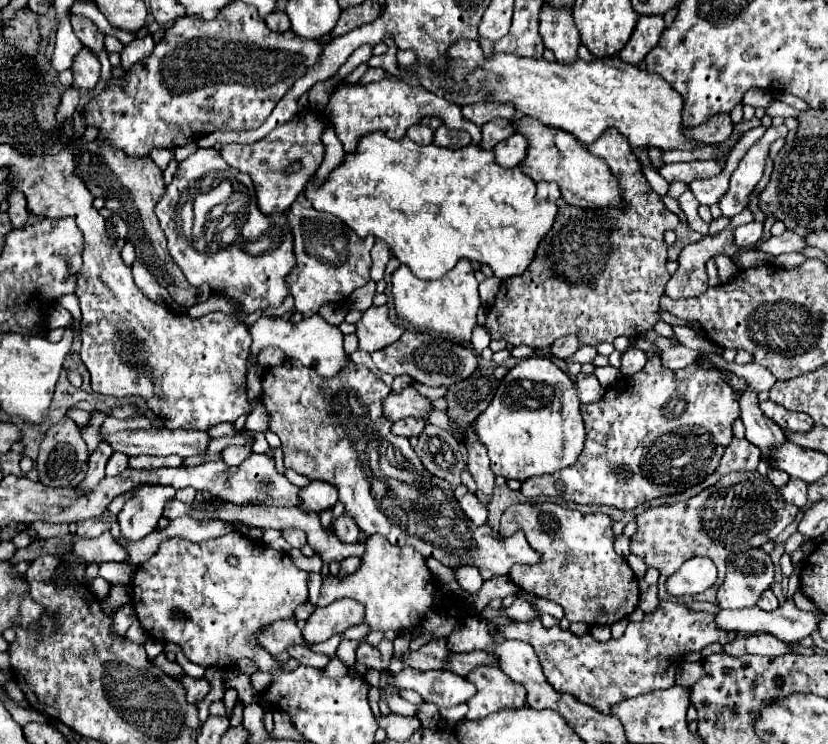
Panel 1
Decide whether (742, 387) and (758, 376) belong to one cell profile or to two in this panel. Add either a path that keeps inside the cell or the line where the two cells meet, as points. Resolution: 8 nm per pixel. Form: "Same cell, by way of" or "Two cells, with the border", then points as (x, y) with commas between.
Two cells, with the border (699, 356), (703, 359), (708, 359), (721, 369), (732, 371), (738, 377), (743, 377), (748, 382), (749, 388), (752, 391), (759, 392)

